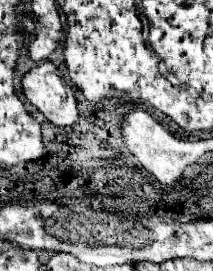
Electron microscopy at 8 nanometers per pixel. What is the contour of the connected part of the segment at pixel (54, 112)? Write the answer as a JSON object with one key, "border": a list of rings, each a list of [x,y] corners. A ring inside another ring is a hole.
{"border":[[[40,62],[28,70],[22,80],[22,94],[36,106],[50,124],[72,126],[78,120],[78,102],[72,86],[62,78],[60,70],[52,62]]]}

